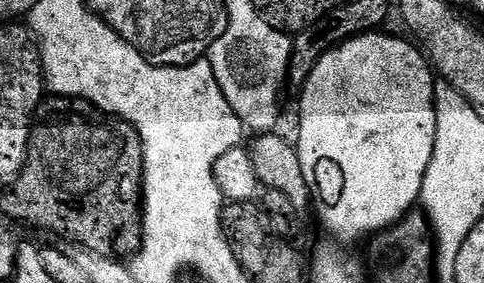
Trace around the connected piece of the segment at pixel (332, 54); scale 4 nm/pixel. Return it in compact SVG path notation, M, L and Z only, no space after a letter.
M384 33L357 34L326 51L302 87L298 141L302 176L306 176L317 220L324 225L326 233L333 234L340 242L375 236L409 213L419 203L426 168L434 152L433 67L419 45L411 46L404 38Z

